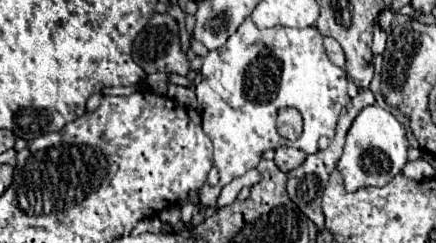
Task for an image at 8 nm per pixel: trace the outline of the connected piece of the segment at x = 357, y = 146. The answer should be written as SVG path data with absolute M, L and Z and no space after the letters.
M368 105L358 113L352 127L348 129L344 153L338 159L336 169L340 171L344 187L350 193L362 187L384 187L406 165L408 161L406 151L408 151L406 131L396 121L396 117L378 105Z

